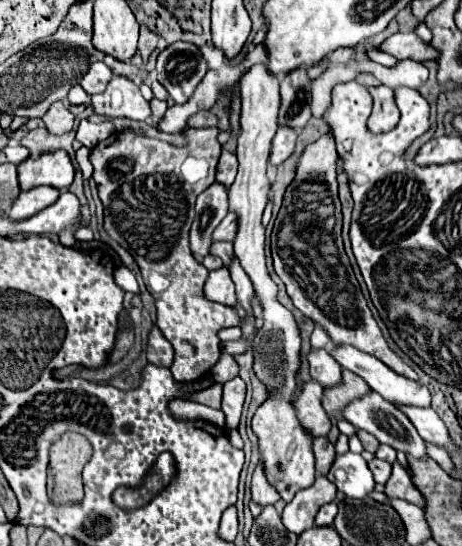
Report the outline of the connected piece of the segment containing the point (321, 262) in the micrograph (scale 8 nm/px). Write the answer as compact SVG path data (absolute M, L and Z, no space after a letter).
M331 129L315 143L309 143L301 153L295 179L283 195L283 207L279 209L271 233L275 273L287 285L293 305L305 317L321 325L335 345L353 345L359 351L377 357L395 373L419 381L417 373L389 349L345 255L341 239L343 215L337 195L337 161L339 153Z

